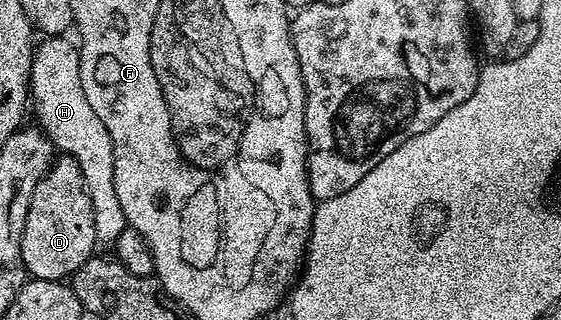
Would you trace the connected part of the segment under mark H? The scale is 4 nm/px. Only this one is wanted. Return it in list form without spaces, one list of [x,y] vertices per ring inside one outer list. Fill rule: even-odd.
[[[50,36],[41,39],[35,45],[34,51],[32,53],[32,79],[30,81],[30,100],[34,105],[34,112],[36,108],[36,120],[35,123],[38,125],[41,132],[45,132],[48,135],[49,140],[52,141],[53,145],[63,155],[74,158],[74,162],[78,162],[78,170],[82,170],[82,178],[84,179],[84,185],[86,190],[90,194],[90,206],[94,210],[94,234],[96,235],[97,241],[101,245],[108,244],[111,245],[117,238],[118,234],[122,234],[122,230],[128,227],[128,219],[126,214],[122,214],[122,206],[118,203],[118,194],[114,194],[114,148],[110,142],[110,130],[106,130],[106,126],[102,126],[102,118],[98,118],[98,114],[94,114],[93,108],[90,106],[90,101],[86,99],[86,94],[82,91],[82,74],[80,73],[80,49],[75,43],[72,44],[68,41],[68,38],[64,36]]]

